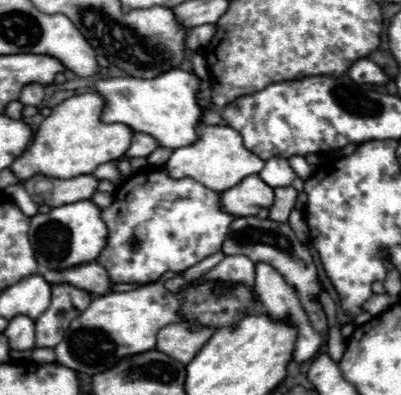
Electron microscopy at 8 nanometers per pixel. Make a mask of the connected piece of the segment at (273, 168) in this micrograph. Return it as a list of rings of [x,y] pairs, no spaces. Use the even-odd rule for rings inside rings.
[[[270,158],[264,168],[258,172],[262,182],[266,182],[270,188],[278,186],[294,186],[298,192],[302,192],[304,182],[292,172],[286,158]]]

